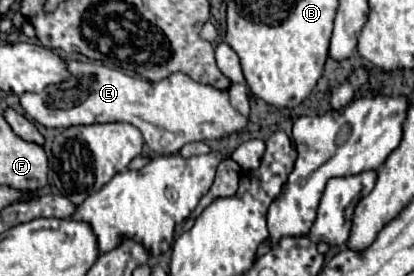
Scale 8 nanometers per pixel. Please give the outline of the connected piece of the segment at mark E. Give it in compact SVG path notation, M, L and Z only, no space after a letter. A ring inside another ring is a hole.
M66 58L66 66L70 72L68 80L50 84L38 94L28 92L20 96L26 116L46 128L126 122L142 132L150 150L156 154L174 154L188 142L220 140L224 136L238 134L248 126L248 118L230 104L228 90L194 82L184 72L174 72L160 82L148 82L108 66L100 66L98 62Z

